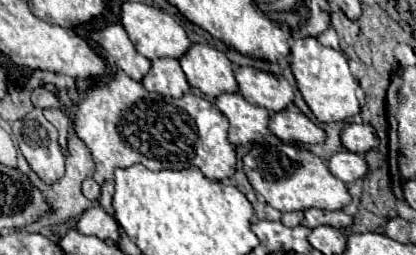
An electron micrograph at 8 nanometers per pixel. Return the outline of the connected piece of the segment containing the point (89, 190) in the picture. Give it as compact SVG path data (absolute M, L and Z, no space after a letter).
M85 178L83 180L83 194L89 200L97 200L99 198L99 192L101 192L101 188L99 188L99 184L93 178Z

